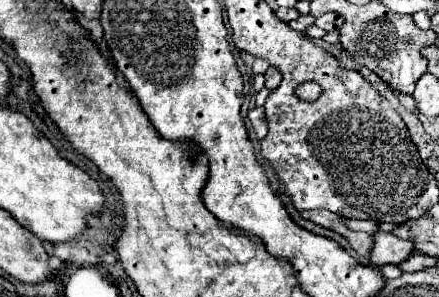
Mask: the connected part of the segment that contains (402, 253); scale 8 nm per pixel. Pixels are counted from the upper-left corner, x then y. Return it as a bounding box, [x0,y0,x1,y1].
[371,233,415,267]

